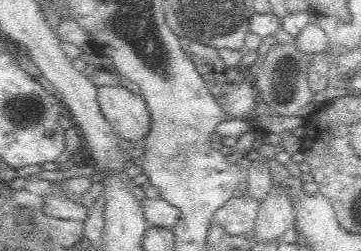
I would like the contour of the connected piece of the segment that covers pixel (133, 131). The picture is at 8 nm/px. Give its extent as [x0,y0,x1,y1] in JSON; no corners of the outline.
[97,84,151,143]

